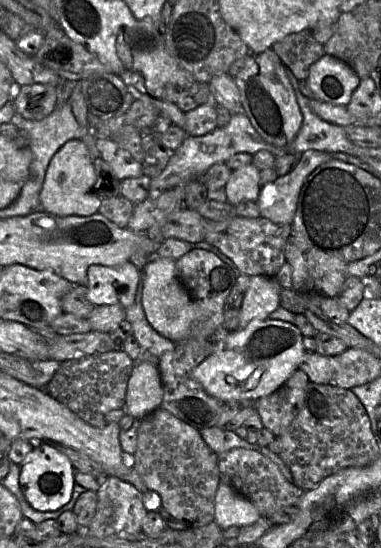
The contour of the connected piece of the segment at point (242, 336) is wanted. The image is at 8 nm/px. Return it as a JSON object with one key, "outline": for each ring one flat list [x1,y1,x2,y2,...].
{"outline":[[266,319,253,320,245,328,228,334,216,332,215,350,193,371,192,376,206,392,223,404,232,402,255,402,276,391,288,377,299,367,303,355,306,353,303,345,304,336,299,328,291,323]]}

